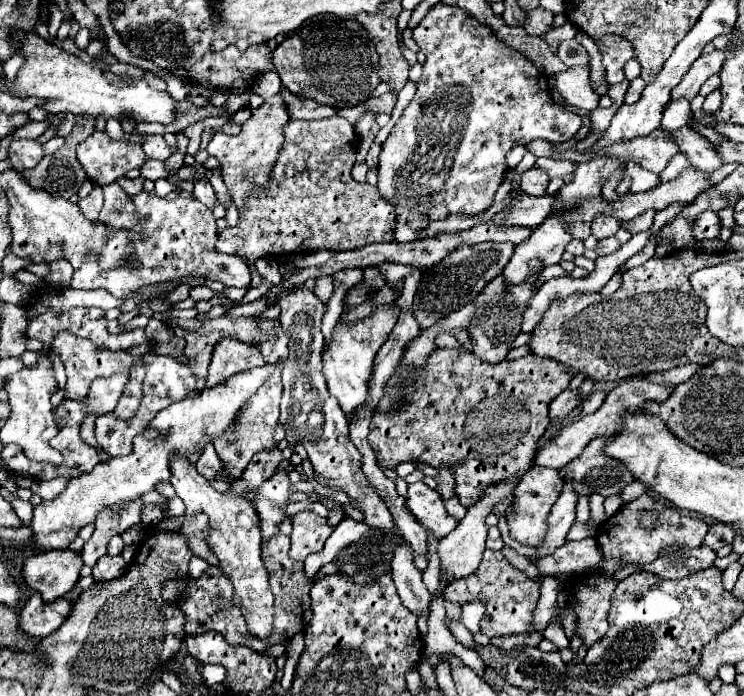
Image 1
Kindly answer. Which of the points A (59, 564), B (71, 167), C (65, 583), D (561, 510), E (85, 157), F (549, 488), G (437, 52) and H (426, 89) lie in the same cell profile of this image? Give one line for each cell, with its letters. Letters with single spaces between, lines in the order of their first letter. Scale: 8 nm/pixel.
A C
B
D
E
F
G H

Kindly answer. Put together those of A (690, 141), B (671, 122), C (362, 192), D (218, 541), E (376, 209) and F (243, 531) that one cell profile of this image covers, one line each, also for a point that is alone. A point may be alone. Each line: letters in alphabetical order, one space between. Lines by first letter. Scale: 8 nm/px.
A
B
C E
D F

